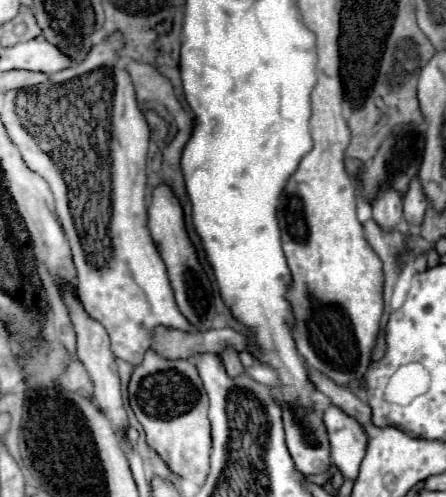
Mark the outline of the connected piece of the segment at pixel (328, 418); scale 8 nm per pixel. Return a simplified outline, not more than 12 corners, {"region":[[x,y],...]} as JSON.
{"region":[[338,407],[324,411],[330,459],[356,479],[366,433]]}

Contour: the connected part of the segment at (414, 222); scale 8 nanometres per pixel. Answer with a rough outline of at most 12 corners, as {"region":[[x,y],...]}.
{"region":[[418,179],[404,195],[406,223],[420,227],[428,201]]}

